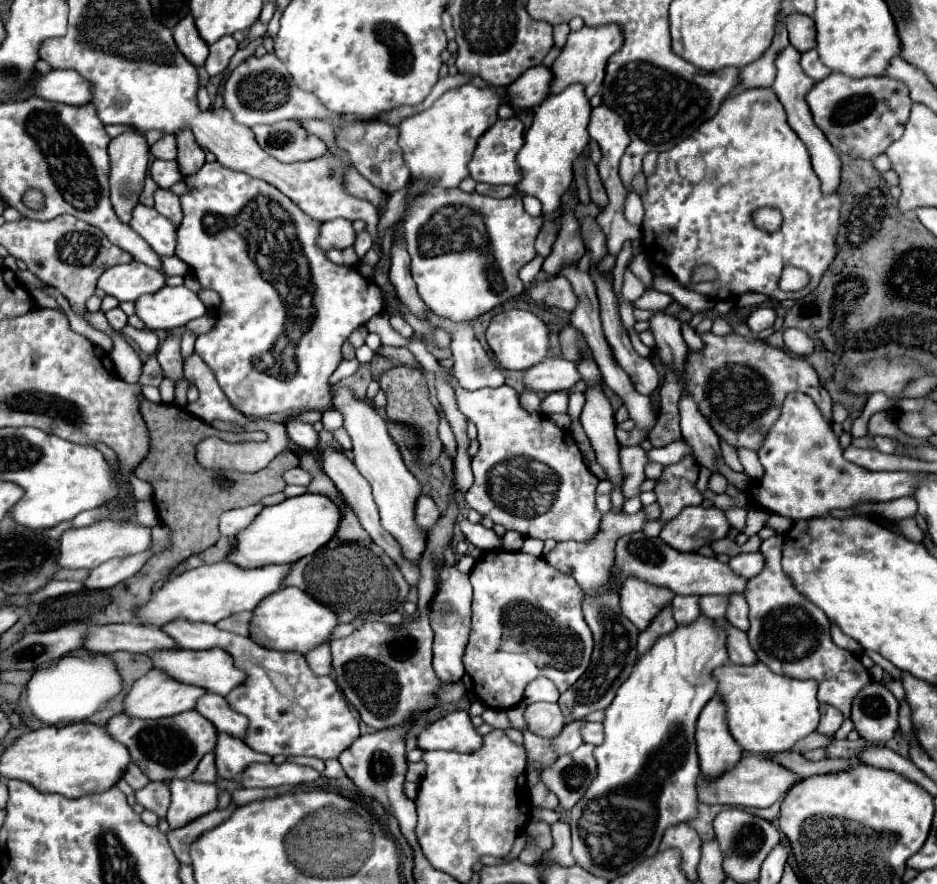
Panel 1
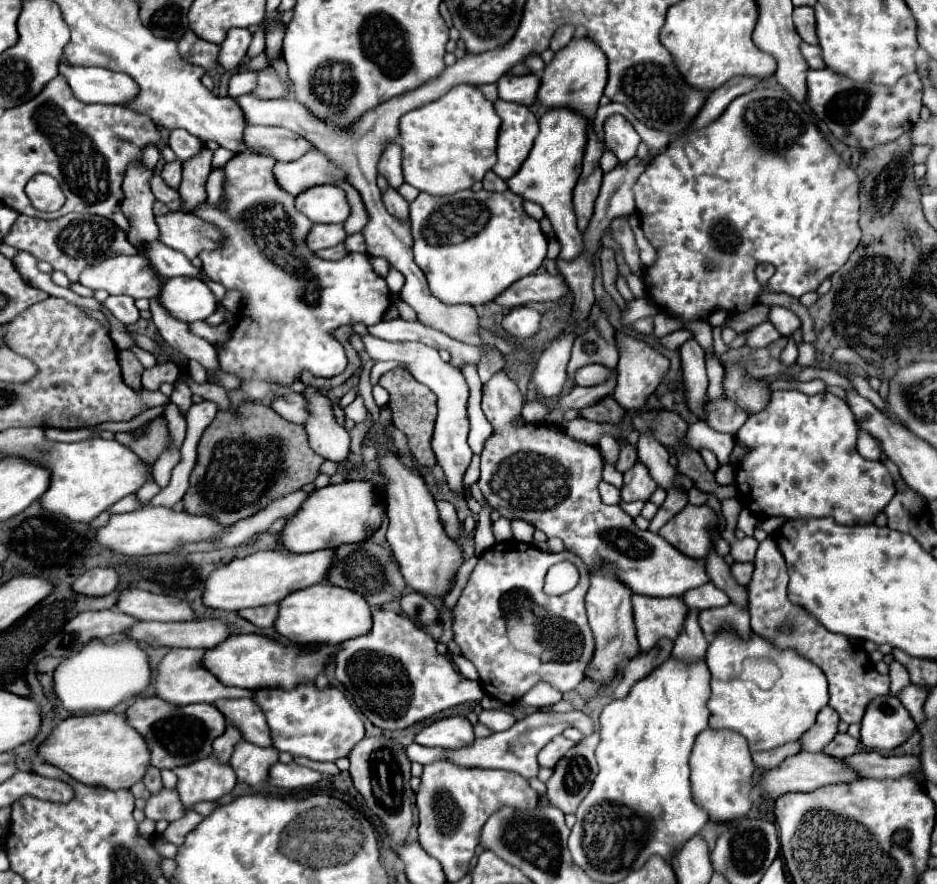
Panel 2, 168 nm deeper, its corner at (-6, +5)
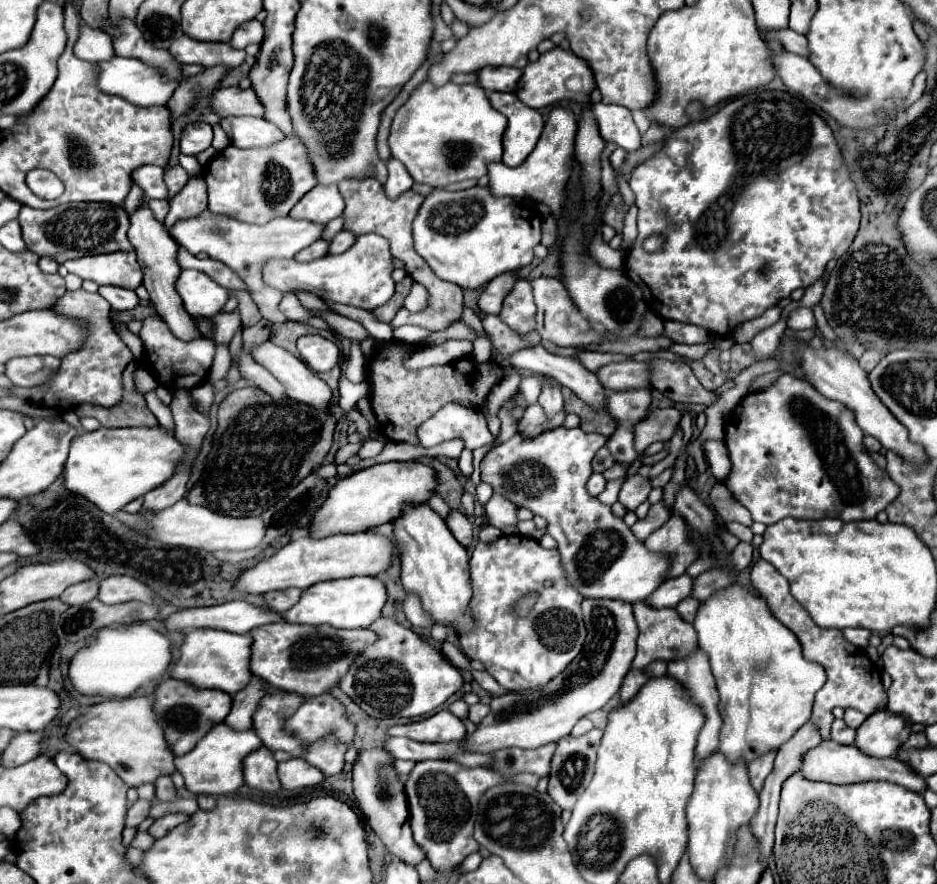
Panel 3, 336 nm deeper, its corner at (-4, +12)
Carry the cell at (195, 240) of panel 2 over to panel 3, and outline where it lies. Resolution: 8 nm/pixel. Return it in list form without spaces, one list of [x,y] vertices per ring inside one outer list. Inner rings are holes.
[[[203,211],[199,217],[179,221],[171,231],[171,237],[183,245],[189,253],[207,253],[209,257],[223,261],[233,271],[239,273],[239,277],[251,287],[251,297],[261,309],[261,315],[273,323],[285,323],[289,321],[283,313],[279,313],[277,305],[283,297],[283,293],[275,291],[267,283],[263,283],[263,265],[273,259],[291,259],[295,253],[299,253],[303,247],[309,247],[313,241],[321,239],[323,225],[309,223],[309,221],[293,221],[291,217],[277,217],[269,221],[267,225],[249,225],[235,221],[231,217],[213,215],[211,211]]]

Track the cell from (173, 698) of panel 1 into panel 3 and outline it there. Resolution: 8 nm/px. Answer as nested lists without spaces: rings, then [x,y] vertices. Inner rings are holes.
[[[197,629],[185,635],[181,645],[181,657],[173,663],[171,677],[187,681],[199,689],[221,689],[229,695],[241,691],[249,679],[249,661],[251,661],[251,635],[237,635],[221,629]]]

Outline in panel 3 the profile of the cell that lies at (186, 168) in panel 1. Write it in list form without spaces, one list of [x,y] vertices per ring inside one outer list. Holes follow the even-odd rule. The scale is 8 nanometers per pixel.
[[[201,175],[191,177],[189,183],[169,201],[171,211],[165,217],[165,227],[173,227],[173,223],[181,219],[191,219],[197,217],[201,211],[207,209],[207,187]]]

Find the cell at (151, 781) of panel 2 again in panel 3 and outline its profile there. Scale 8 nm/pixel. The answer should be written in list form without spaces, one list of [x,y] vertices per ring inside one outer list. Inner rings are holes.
[[[159,777],[155,781],[155,787],[157,787],[157,799],[159,801],[173,801],[175,799],[175,785],[171,781],[171,777]]]

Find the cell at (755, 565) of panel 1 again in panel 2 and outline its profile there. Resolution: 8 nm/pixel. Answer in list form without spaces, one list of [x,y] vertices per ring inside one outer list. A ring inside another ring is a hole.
[[[733,562],[731,564],[731,574],[735,576],[735,580],[741,586],[747,586],[749,580],[751,580],[751,574],[753,574],[753,564],[751,562]]]

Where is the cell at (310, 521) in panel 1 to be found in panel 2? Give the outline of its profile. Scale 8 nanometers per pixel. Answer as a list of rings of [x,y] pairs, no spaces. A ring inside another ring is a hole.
[[[341,482],[329,484],[325,488],[315,488],[305,498],[301,508],[287,516],[283,530],[277,534],[277,548],[303,554],[323,548],[337,548],[345,542],[361,542],[379,528],[383,510],[385,506],[379,502],[371,482]]]

